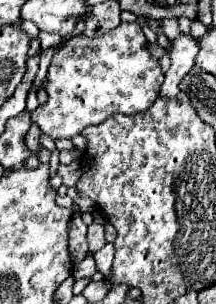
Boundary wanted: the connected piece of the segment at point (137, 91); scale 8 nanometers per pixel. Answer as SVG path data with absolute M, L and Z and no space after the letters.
M122 22L116 30L100 38L74 36L60 50L56 50L50 62L48 84L46 84L48 102L32 112L32 122L38 124L40 132L50 136L52 140L60 140L60 138L72 140L84 128L102 124L104 120L112 118L112 114L138 114L148 110L158 98L162 82L164 82L164 74L160 70L160 62L152 58L148 50L148 40L138 22Z

